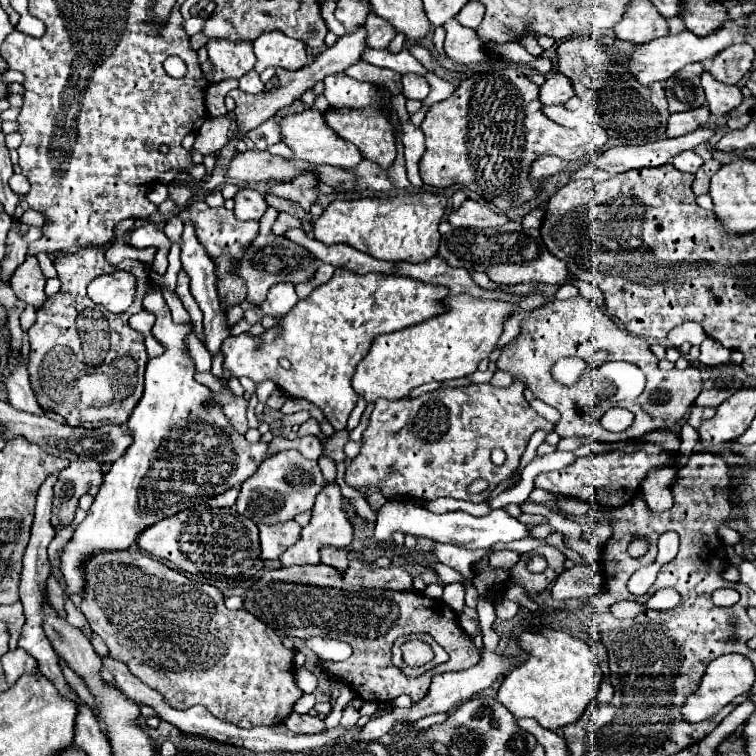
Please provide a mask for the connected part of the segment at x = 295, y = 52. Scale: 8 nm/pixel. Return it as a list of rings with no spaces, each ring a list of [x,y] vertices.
[[[268,32],[254,40],[256,72],[268,66],[280,66],[286,70],[300,70],[306,66],[306,46],[300,40],[286,38],[282,32]]]

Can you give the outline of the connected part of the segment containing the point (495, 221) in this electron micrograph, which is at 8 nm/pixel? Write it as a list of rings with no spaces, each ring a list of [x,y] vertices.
[[[466,200],[456,212],[448,216],[448,222],[456,228],[490,228],[508,221],[506,216],[496,214],[488,206],[474,200]]]

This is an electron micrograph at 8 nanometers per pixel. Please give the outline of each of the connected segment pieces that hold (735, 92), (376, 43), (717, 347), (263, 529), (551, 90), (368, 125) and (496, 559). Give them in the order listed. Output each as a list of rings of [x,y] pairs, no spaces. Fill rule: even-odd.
[[[708,72],[702,74],[702,88],[706,92],[706,102],[708,102],[708,108],[712,114],[716,116],[724,116],[724,114],[730,114],[732,110],[736,110],[744,96],[740,92],[738,86],[728,86],[728,84],[722,84],[718,80],[714,80]]]
[[[370,12],[370,16],[366,18],[366,48],[376,48],[376,50],[382,50],[390,44],[390,40],[396,36],[394,28],[384,20],[384,18],[378,18],[376,14]]]
[[[706,338],[700,346],[700,356],[698,362],[706,366],[718,366],[726,364],[730,360],[730,350],[726,350],[720,342],[714,342],[712,338]]]
[[[290,520],[284,524],[260,524],[260,546],[264,560],[276,560],[284,550],[300,540],[300,526]]]
[[[560,72],[548,74],[546,82],[540,86],[540,102],[544,106],[564,104],[572,96],[574,96],[574,88],[572,88],[570,80],[564,74],[560,74]]]
[[[330,108],[324,112],[324,118],[326,118],[326,124],[338,136],[342,136],[342,140],[352,142],[366,160],[376,162],[380,168],[388,168],[394,162],[396,144],[394,144],[394,136],[392,136],[392,126],[382,110],[374,110],[374,108],[362,108],[362,110],[340,108],[340,110],[336,110],[336,108]]]
[[[514,550],[490,552],[490,556],[488,556],[488,564],[492,568],[502,568],[502,570],[510,570],[518,560],[520,560],[520,554],[514,552]]]

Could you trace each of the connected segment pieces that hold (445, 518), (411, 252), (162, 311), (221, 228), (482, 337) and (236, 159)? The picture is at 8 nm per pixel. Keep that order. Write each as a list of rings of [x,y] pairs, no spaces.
[[[388,500],[378,510],[378,520],[374,528],[374,542],[388,544],[392,540],[394,532],[412,534],[416,538],[430,538],[444,544],[454,544],[468,550],[488,550],[496,542],[512,542],[520,538],[528,538],[530,532],[524,524],[520,524],[516,518],[512,518],[504,508],[492,510],[486,516],[472,516],[466,512],[446,512],[446,514],[432,514],[422,506],[416,506],[414,502],[402,502],[402,500]]]
[[[400,194],[398,206],[392,208],[388,198],[358,198],[358,200],[334,200],[326,212],[314,222],[314,238],[324,244],[348,244],[364,254],[370,254],[376,260],[392,260],[392,262],[424,262],[438,252],[440,232],[438,224],[442,222],[446,208],[446,198],[440,194]]]
[[[152,282],[148,284],[144,310],[156,316],[152,334],[164,346],[164,354],[148,360],[144,396],[124,424],[132,430],[132,446],[112,464],[86,518],[76,526],[70,542],[62,548],[58,568],[66,584],[66,598],[84,592],[82,566],[90,556],[128,550],[136,544],[138,534],[142,534],[146,526],[242,484],[258,470],[268,450],[264,442],[246,442],[246,438],[230,426],[220,406],[204,406],[210,398],[210,390],[194,380],[194,362],[184,344],[184,336],[192,330],[192,324],[172,324],[162,293]]]
[[[192,200],[184,210],[178,212],[182,222],[192,222],[196,230],[196,238],[204,246],[206,254],[216,266],[216,290],[220,296],[220,306],[226,312],[228,306],[236,306],[246,298],[246,282],[238,276],[236,266],[250,242],[258,236],[258,222],[240,222],[226,208],[210,208],[204,200]]]
[[[468,294],[450,296],[446,306],[450,310],[420,322],[420,326],[408,326],[400,332],[382,334],[372,342],[370,352],[360,362],[352,378],[352,388],[366,402],[376,402],[378,398],[401,399],[402,388],[406,398],[410,390],[426,382],[444,382],[474,374],[480,360],[488,358],[494,350],[506,318],[516,310],[516,304],[512,302],[480,300]]]
[[[244,150],[236,152],[228,164],[226,178],[240,180],[244,184],[260,184],[260,182],[270,182],[278,184],[284,180],[292,180],[298,176],[300,168],[308,168],[308,162],[294,160],[286,162],[280,156],[272,156],[270,152],[262,150]]]

